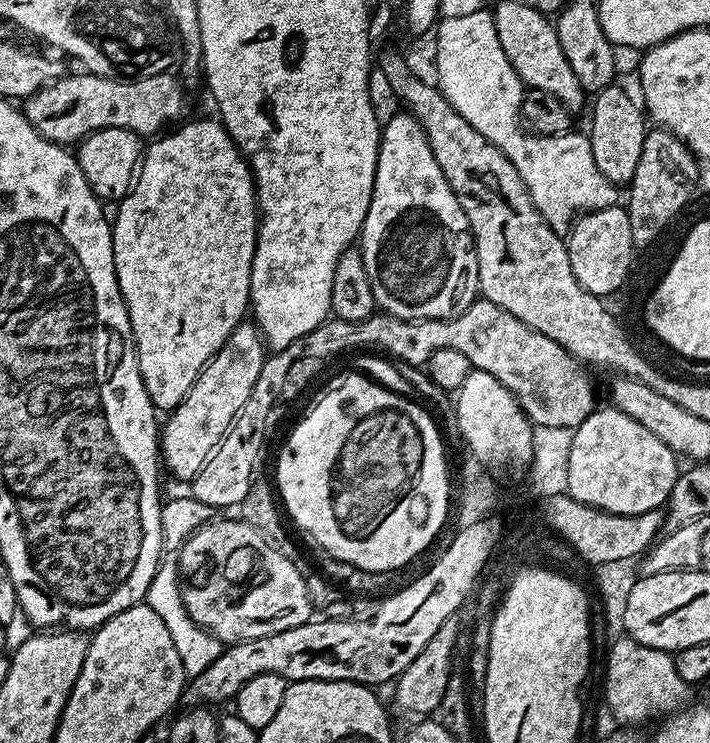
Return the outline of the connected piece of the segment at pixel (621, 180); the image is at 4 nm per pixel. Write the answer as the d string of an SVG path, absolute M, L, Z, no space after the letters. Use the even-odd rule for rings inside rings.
M616 82L607 84L591 97L592 129L587 129L586 135L598 170L602 170L602 174L611 184L627 186L634 178L634 170L638 170L638 158L642 158L646 116L641 105L637 101L636 105L631 94L618 85Z

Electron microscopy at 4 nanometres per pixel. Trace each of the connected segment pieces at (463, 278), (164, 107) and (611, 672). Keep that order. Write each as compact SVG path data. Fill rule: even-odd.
M400 110L397 116L392 116L382 124L380 134L380 153L374 174L374 190L370 210L364 219L364 229L358 237L358 247L362 254L362 262L366 266L366 275L370 277L370 290L374 290L376 307L381 313L397 316L399 320L448 320L452 316L462 314L478 298L480 279L478 278L478 258L472 243L472 231L468 225L462 206L458 206L458 198L454 198L454 190L450 190L450 182L446 174L442 174L442 166L434 158L434 150L430 150L430 142L426 138L426 130L419 120L407 110Z
M171 71L139 78L83 75L65 74L23 101L24 117L36 127L40 136L53 144L76 146L91 132L101 132L107 128L129 128L141 138L152 138L167 129L173 123L171 120L184 108L181 81L175 76L176 81Z
M627 638L613 643L606 653L608 659L608 677L604 680L604 696L608 699L608 708L614 715L628 726L636 726L647 716L652 716L655 712L664 712L675 700L680 700L686 692L686 686L682 678L678 678L676 662L671 652L654 650L650 646L642 646L638 642Z

